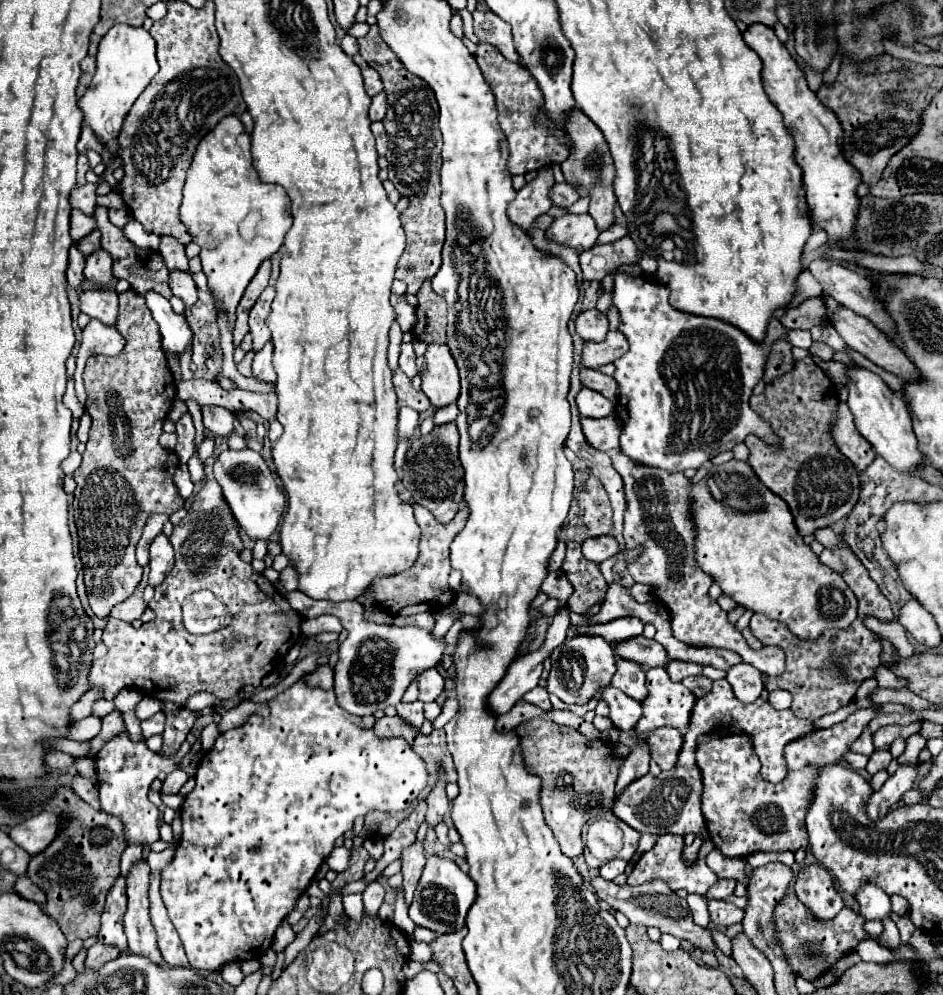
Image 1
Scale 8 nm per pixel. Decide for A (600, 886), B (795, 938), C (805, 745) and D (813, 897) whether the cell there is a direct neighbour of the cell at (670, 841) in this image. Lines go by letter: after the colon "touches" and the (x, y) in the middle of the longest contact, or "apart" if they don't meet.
A: touches (653, 880)
B: apart
C: touches (711, 841)
D: apart

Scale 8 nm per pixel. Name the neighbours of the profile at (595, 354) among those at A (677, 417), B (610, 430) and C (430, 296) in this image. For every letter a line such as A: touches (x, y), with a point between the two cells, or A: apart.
A: touches (627, 345)
B: apart
C: apart

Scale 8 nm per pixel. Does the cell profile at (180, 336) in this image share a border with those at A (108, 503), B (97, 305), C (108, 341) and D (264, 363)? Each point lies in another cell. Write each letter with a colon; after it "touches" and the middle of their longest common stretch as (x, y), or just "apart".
A: touches (157, 323)
B: apart
C: apart
D: apart

